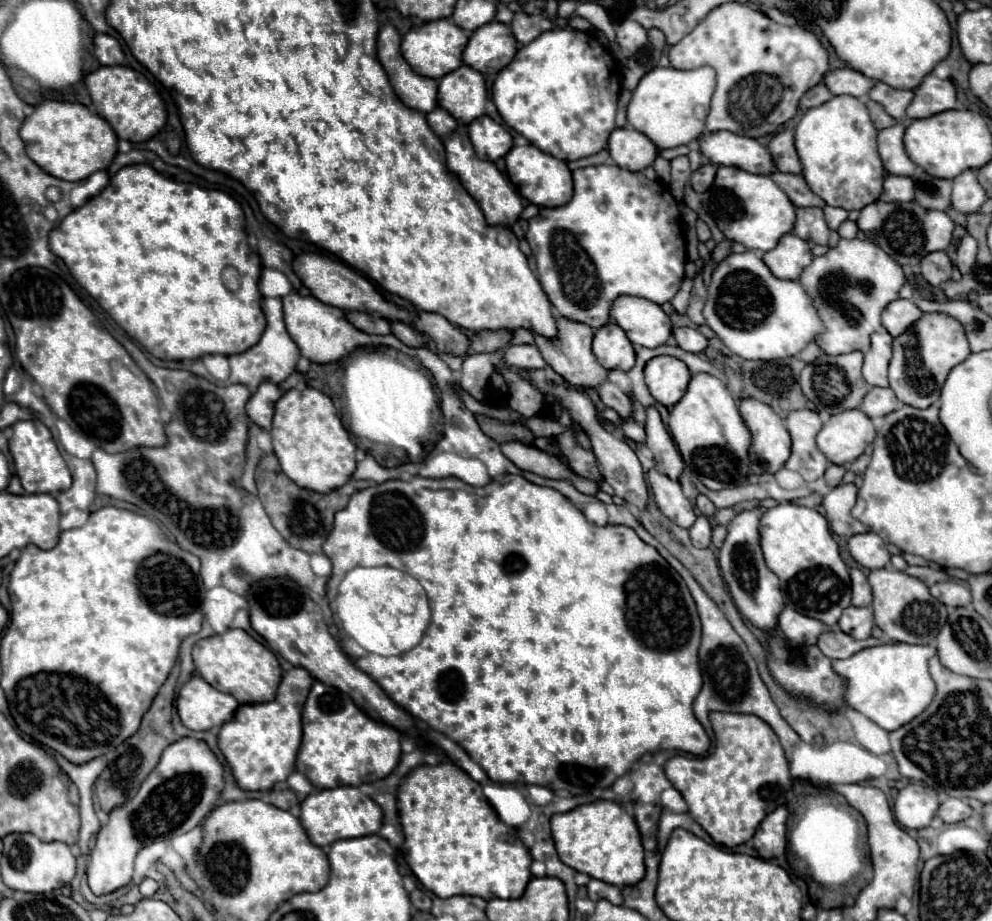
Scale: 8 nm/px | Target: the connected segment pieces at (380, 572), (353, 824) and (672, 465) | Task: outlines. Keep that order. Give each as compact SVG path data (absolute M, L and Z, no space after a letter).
M513 475L505 483L491 481L485 487L471 487L459 483L457 477L413 477L411 481L395 479L357 491L351 497L349 505L335 515L335 527L329 533L323 551L333 563L333 575L327 583L327 599L333 605L337 597L337 608L332 610L334 620L338 620L338 638L345 653L353 657L355 665L367 675L371 675L399 707L403 707L413 717L425 721L431 729L447 735L457 745L461 745L469 753L469 757L477 765L481 765L481 769L489 775L491 781L541 785L549 787L551 791L565 789L571 795L583 795L595 787L611 787L645 753L677 749L691 755L705 755L709 751L711 741L693 713L693 701L701 691L701 669L697 657L697 649L701 645L701 621L697 615L695 601L681 575L657 553L655 547L641 541L633 529L623 525L593 525L559 491L551 487L539 487L521 475Z
M341 785L335 789L321 789L317 793L311 793L301 803L301 825L315 845L327 847L339 839L377 833L383 825L383 813L381 807L369 795L359 791L359 787Z
M647 409L645 431L647 431L645 445L655 455L655 463L657 463L655 467L661 473L669 475L671 479L679 479L679 475L683 471L683 457L681 457L677 445L673 443L673 439L669 437L669 433L667 433L657 409Z

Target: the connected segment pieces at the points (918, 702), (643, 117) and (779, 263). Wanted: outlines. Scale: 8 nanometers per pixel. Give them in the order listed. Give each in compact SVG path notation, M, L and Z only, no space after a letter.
M885 643L861 649L849 659L833 661L833 669L849 681L847 705L875 721L885 731L895 731L925 711L935 695L935 683L927 671L933 647L909 643Z
M707 65L693 71L655 67L639 81L637 89L633 91L631 103L627 107L627 121L633 129L645 133L659 149L687 145L703 135L713 91L715 73Z
M787 233L779 239L775 249L763 255L763 261L775 277L797 281L801 271L813 261L813 253L807 241L801 241L801 237Z

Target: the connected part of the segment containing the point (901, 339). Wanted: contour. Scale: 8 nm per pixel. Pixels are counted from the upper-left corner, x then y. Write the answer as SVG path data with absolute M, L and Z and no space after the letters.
M925 313L915 325L893 341L893 359L889 363L889 387L899 401L917 409L935 405L949 371L969 357L969 345L961 323L943 313Z

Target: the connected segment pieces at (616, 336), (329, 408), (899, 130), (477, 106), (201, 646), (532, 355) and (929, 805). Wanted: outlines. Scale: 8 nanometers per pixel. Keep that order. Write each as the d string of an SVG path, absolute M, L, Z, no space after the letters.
M607 323L595 333L593 353L597 361L609 371L611 369L629 371L635 365L633 343L627 339L625 331L615 323Z
M307 387L305 391L291 389L283 393L275 403L271 437L283 473L303 489L331 493L343 487L355 471L357 447L337 417L333 401L317 389Z
M897 123L889 129L881 129L877 135L879 155L883 159L887 173L893 173L893 175L913 175L917 167L905 153L903 133L905 133L905 125Z
M461 65L439 81L437 101L439 107L447 109L459 125L467 127L471 121L485 115L487 87L483 75L469 69L469 65Z
M229 629L223 635L213 635L197 641L193 647L193 663L197 673L211 687L221 693L233 695L239 703L273 701L283 673L277 657L243 629Z
M511 345L503 353L503 361L517 369L545 369L545 359L535 345Z
M919 783L903 787L893 805L895 817L905 829L929 827L937 809L939 809L937 791L933 787Z

